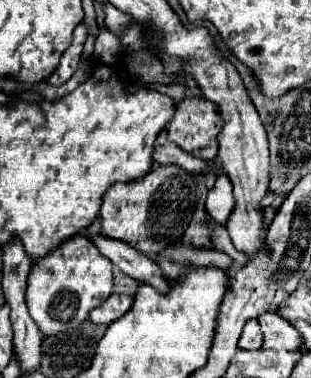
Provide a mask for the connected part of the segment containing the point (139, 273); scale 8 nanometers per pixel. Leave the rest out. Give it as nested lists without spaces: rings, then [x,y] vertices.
[[[87,234],[91,242],[99,248],[103,256],[107,256],[121,272],[127,276],[151,284],[161,294],[167,292],[167,278],[159,270],[155,262],[151,262],[147,256],[135,252],[135,248],[129,248],[129,244],[123,244],[121,240],[111,240],[103,234]]]

